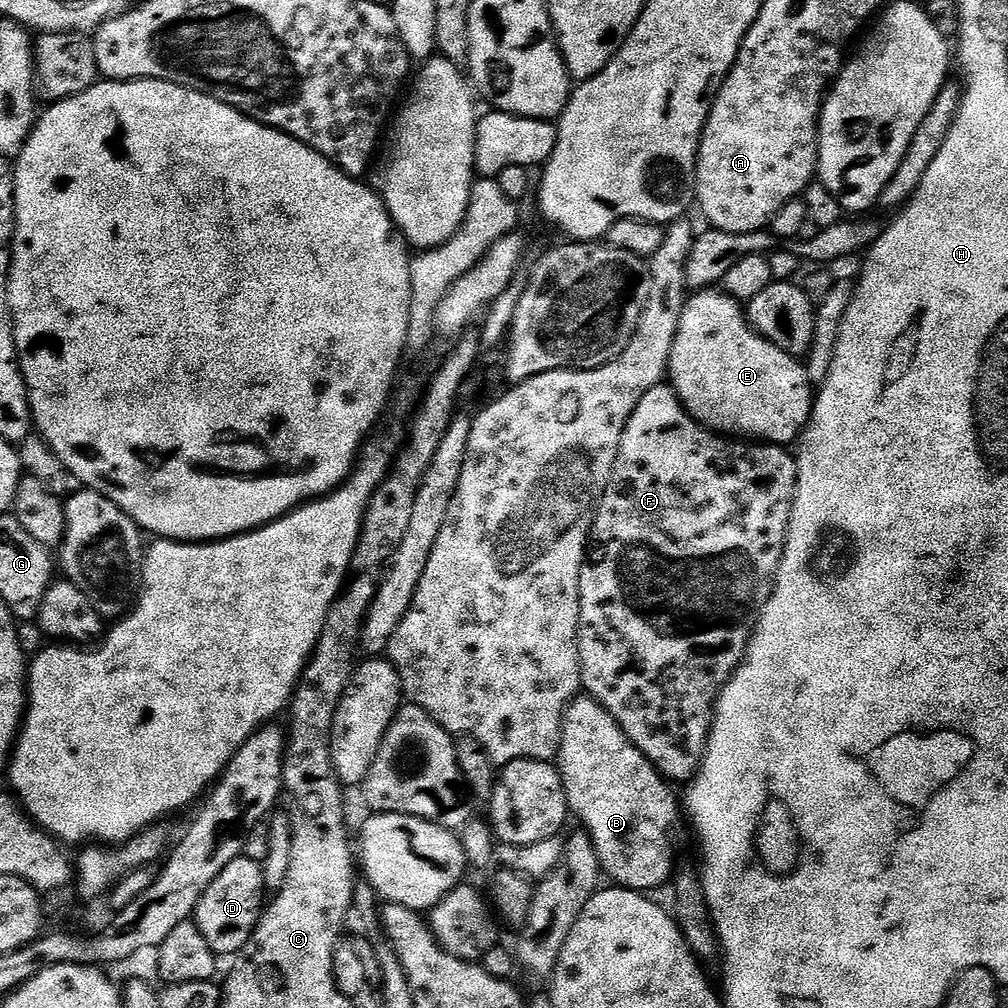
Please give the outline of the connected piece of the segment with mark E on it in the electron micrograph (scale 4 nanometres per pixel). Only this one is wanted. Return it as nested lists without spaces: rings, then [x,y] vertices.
[[[700,290],[687,297],[666,376],[669,381],[672,379],[670,387],[684,409],[705,428],[728,438],[788,446],[803,433],[812,417],[814,385],[808,378],[807,367],[759,336],[749,324],[741,301],[723,290]]]

